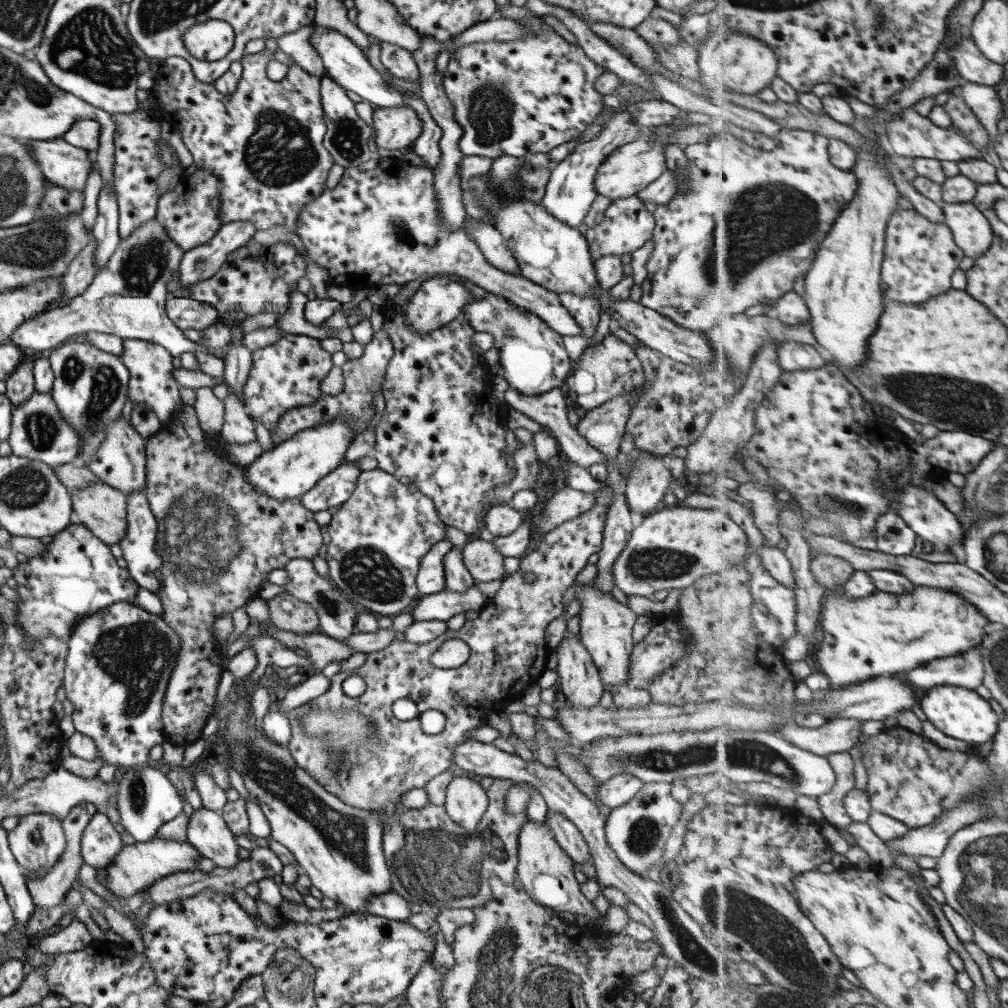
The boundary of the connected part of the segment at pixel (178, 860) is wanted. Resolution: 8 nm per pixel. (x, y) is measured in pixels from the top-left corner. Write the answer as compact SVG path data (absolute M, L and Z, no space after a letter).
M154 838L149 842L137 842L133 845L126 845L122 852L114 858L112 864L106 866L106 888L111 896L118 899L128 900L136 892L150 888L154 882L166 875L180 871L194 871L198 865L200 852L187 841L175 842L161 838Z

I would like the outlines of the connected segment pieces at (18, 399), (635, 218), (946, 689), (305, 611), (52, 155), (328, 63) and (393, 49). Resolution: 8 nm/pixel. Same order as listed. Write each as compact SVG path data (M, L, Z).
M16 346L19 350L23 350L27 354L27 360L22 364L18 365L16 372L10 374L6 378L6 396L10 398L12 406L20 406L24 404L26 399L30 398L35 392L35 380L33 379L33 362L34 356L37 354L31 352L28 348L22 349L22 346Z
M628 197L623 199L614 199L604 212L601 224L588 228L584 237L588 247L590 247L590 257L592 264L596 259L604 255L618 255L638 250L646 240L652 238L655 227L655 219L653 214L648 212L645 204L637 197Z
M938 686L926 693L923 698L924 706L921 708L942 732L975 746L993 742L1001 728L1000 713L989 700L980 696L976 690L960 686Z
M287 593L278 594L267 600L270 620L278 629L306 634L319 627L319 617L309 605L297 600Z
M62 137L23 142L31 148L33 158L40 165L46 179L60 188L84 192L88 174L94 166L89 152L67 144Z
M314 24L314 33L310 35L310 44L314 46L314 50L322 59L324 69L330 75L329 78L334 80L342 89L356 92L358 96L364 99L364 102L370 103L375 108L393 108L407 104L394 86L388 84L385 78L370 65L365 53L342 33L330 27Z
M380 41L380 62L396 78L416 81L420 78L418 65L412 53L406 49Z

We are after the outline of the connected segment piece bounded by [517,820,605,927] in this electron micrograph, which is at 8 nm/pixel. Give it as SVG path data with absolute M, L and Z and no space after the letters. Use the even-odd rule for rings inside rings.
M528 820L521 828L518 838L517 874L530 898L543 907L557 912L571 912L574 915L583 914L590 917L591 924L605 926L604 914L600 914L592 901L582 894L580 883L574 875L574 863L566 851L556 843L554 832L548 823Z

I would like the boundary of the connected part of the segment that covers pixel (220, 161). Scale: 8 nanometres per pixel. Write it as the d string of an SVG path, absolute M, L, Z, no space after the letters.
M264 48L258 53L246 52L242 56L241 66L244 72L239 82L237 90L231 95L224 95L216 90L214 84L205 84L198 81L193 73L191 64L180 57L178 54L173 57L163 59L160 63L160 68L157 72L158 80L155 86L157 91L154 94L157 105L152 107L152 114L156 114L156 118L159 123L169 122L173 124L174 129L178 126L180 128L180 136L186 148L190 151L193 157L194 164L200 168L206 168L216 176L220 176L220 200L221 200L221 218L223 223L228 224L232 222L252 222L255 230L266 230L274 225L284 225L288 231L292 231L298 234L298 216L302 206L312 204L313 200L324 191L326 180L328 180L328 172L332 165L335 163L332 156L328 153L328 150L323 145L323 139L327 132L327 126L323 120L323 109L321 106L321 78L313 76L313 74L306 73L298 64L292 64L289 67L286 78L282 81L275 82L268 78L266 68L268 62L274 59L274 52Z

